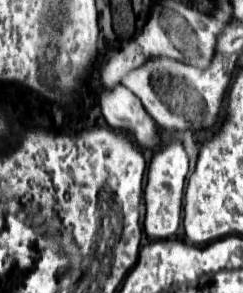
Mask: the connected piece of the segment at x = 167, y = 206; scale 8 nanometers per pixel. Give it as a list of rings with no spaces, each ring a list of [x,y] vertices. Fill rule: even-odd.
[[[172,139],[168,147],[162,147],[152,157],[148,167],[148,181],[144,189],[144,231],[150,239],[166,239],[176,233],[182,221],[182,199],[184,199],[184,181],[188,175],[188,155],[178,139]]]

